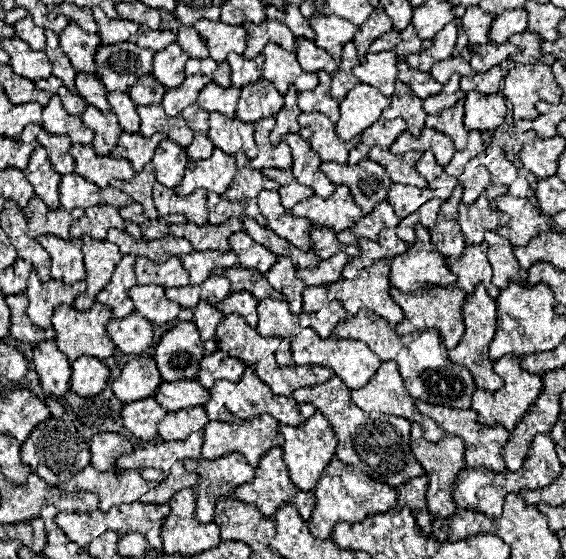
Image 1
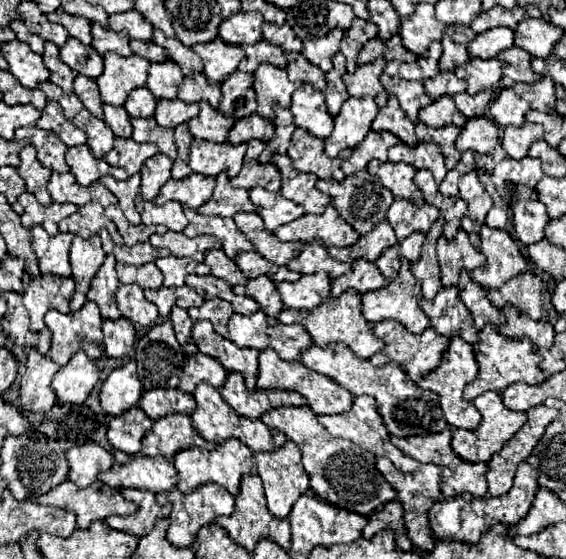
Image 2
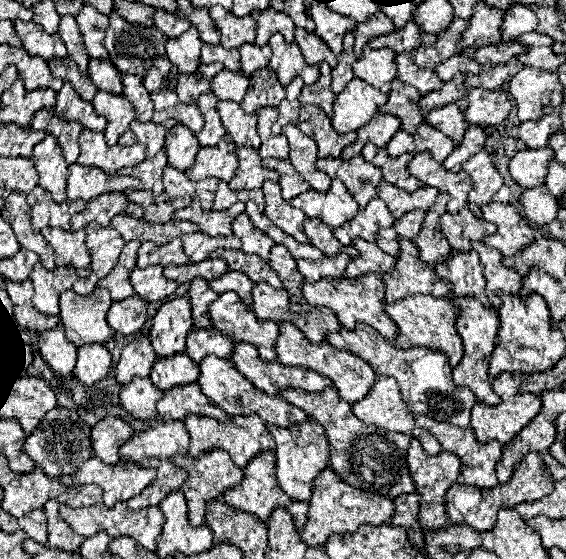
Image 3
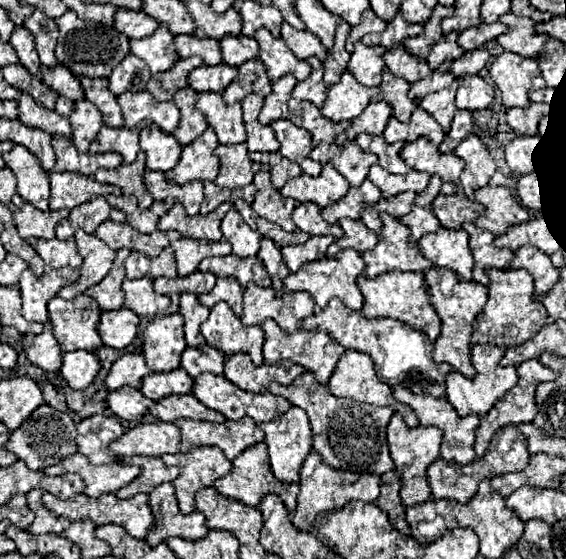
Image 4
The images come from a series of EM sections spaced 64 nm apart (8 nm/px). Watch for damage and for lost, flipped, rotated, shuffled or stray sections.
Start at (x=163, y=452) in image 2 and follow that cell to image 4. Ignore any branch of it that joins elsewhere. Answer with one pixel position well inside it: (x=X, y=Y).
(x=176, y=407)

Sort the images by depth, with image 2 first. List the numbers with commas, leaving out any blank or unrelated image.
2, 1, 3, 4

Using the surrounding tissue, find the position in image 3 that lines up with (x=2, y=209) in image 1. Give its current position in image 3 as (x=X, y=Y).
(x=5, y=204)

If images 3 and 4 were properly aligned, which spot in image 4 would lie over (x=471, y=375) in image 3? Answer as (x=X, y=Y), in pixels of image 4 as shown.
(x=450, y=349)

